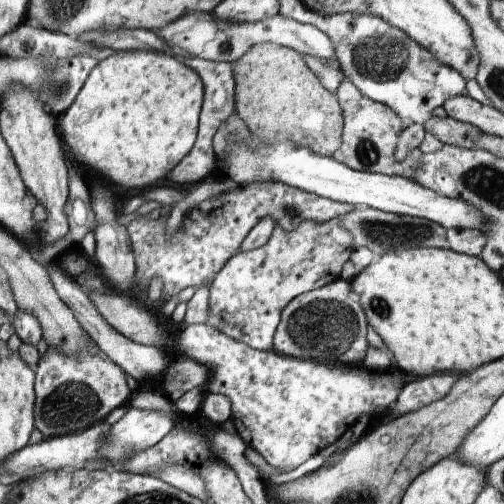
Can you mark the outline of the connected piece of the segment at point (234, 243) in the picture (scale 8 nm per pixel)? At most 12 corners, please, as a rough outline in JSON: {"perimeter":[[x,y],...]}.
{"perimeter":[[283,182],[238,186],[127,226],[135,284],[214,280],[266,217],[284,230],[356,207]]}

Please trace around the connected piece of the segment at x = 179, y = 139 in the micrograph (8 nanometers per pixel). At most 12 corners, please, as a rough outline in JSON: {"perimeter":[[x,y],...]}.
{"perimeter":[[116,51],[60,116],[68,152],[144,188],[193,150],[201,75]]}

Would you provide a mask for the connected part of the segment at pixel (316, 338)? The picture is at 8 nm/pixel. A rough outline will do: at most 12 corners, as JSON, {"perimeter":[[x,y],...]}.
{"perimeter":[[348,281],[294,297],[273,349],[362,366],[366,316]]}

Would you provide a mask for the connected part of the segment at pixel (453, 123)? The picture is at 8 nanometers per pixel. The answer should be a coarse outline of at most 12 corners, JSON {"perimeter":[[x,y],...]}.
{"perimeter":[[432,116],[426,132],[443,143],[470,149],[484,134],[473,124]]}

